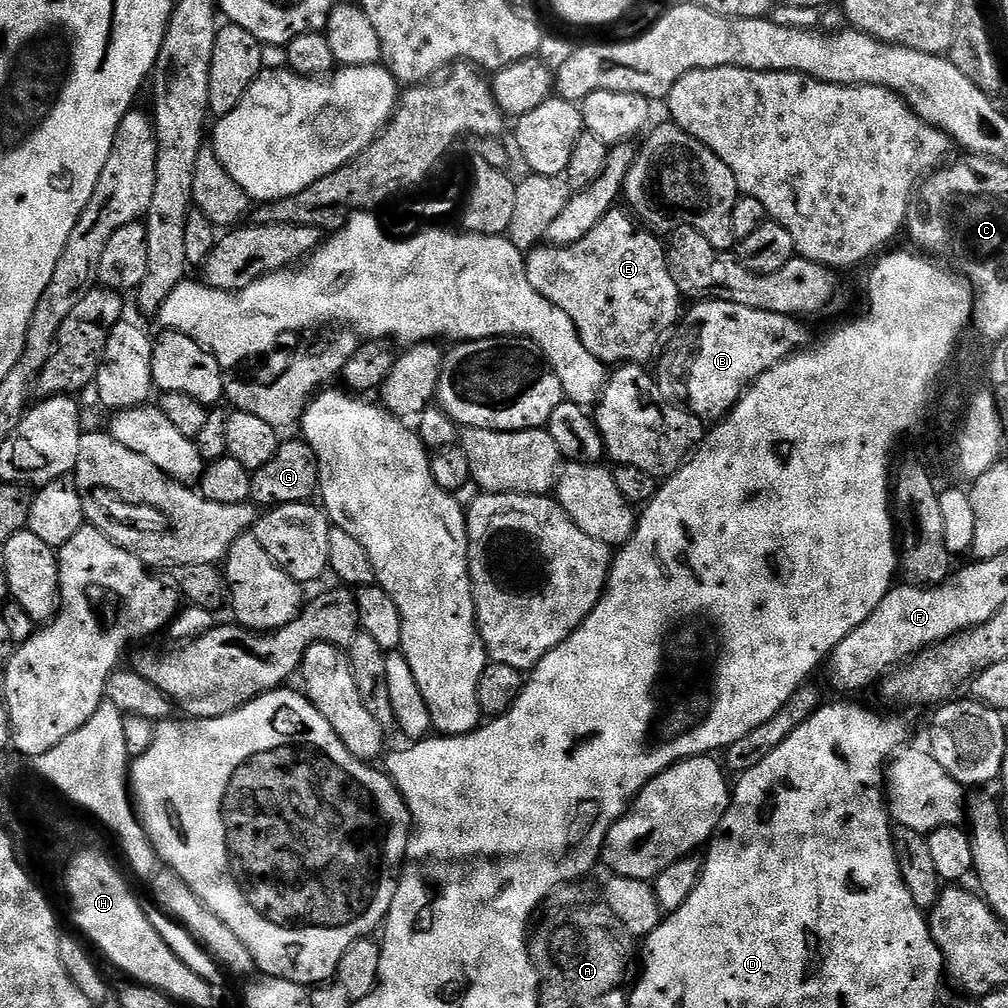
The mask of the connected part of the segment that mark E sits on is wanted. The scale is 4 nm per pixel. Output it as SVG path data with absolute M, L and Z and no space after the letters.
M620 211L607 212L602 222L584 235L582 242L567 244L565 248L541 246L533 248L526 256L530 286L570 316L586 350L606 366L649 363L682 314L682 297L670 274L665 245L661 241L659 244L650 233L643 232L648 231L643 227L636 228L637 221L627 211Z

